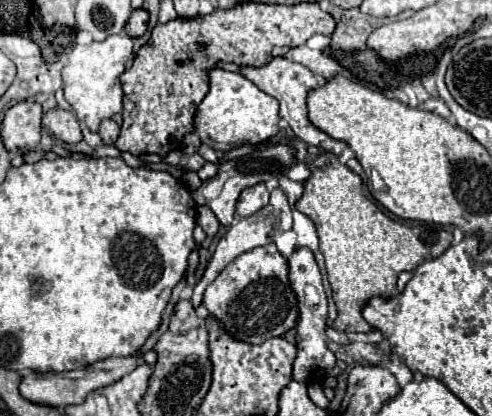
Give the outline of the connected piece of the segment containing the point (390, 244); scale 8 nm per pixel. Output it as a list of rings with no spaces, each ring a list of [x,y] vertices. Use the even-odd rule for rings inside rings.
[[[334,153],[318,155],[310,163],[310,171],[312,175],[304,181],[304,195],[298,199],[296,209],[308,215],[318,229],[320,251],[326,259],[326,273],[338,307],[334,329],[370,333],[374,327],[364,321],[362,307],[372,297],[390,299],[398,275],[402,271],[414,271],[434,255],[442,255],[452,243],[452,233],[444,227],[404,225],[378,211],[376,203],[362,193],[360,175],[342,165]]]

